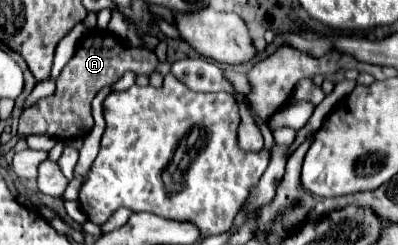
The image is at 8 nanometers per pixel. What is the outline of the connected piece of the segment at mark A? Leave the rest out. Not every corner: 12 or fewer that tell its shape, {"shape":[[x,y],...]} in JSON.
{"shape":[[92,29],[56,81],[22,111],[18,133],[60,141],[94,127],[90,103],[126,71],[150,75],[154,51]]}

